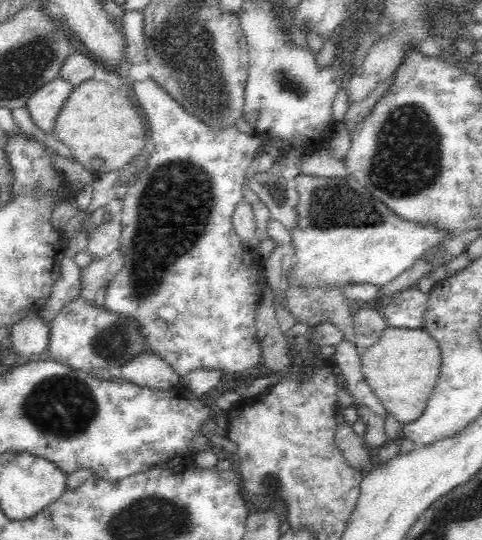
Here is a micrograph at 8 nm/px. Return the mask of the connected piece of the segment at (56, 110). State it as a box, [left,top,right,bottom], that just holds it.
[25,77,75,136]

